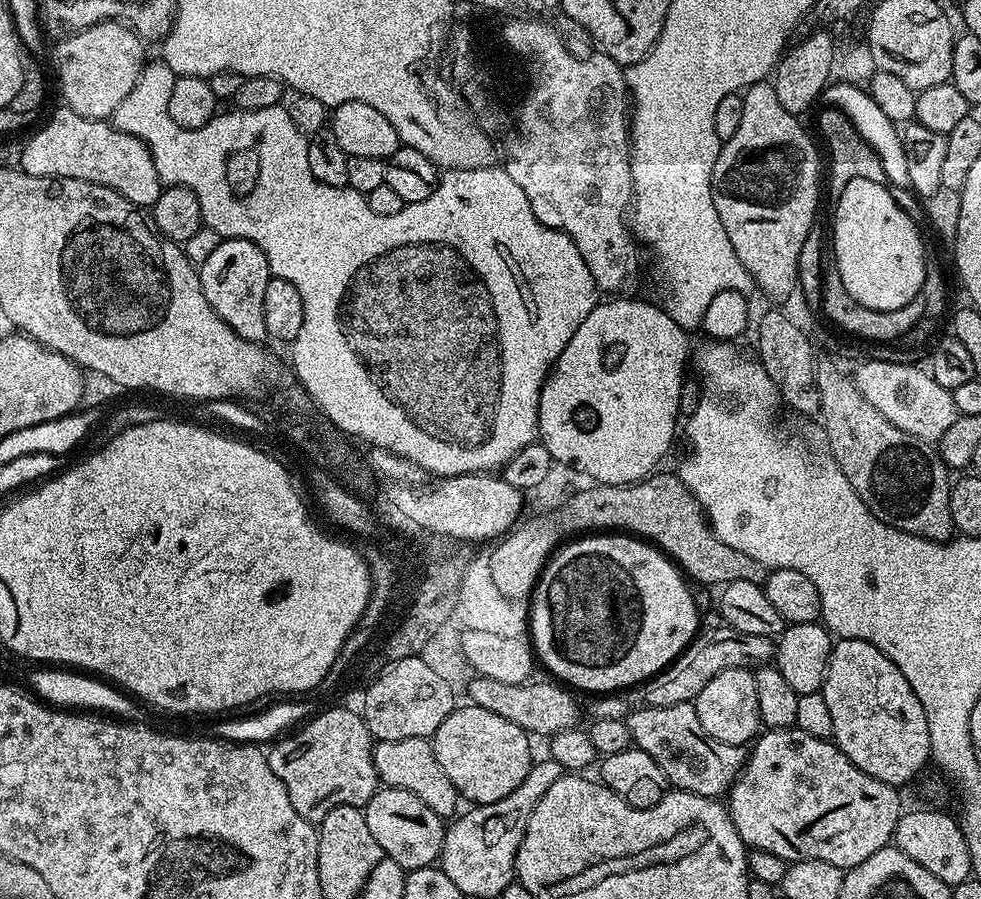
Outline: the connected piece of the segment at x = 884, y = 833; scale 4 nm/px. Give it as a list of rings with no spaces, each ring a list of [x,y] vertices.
[[[770,728],[761,731],[748,752],[744,771],[732,783],[726,807],[745,845],[768,850],[789,862],[821,860],[842,869],[866,862],[870,854],[889,847],[892,831],[902,811],[901,793],[870,778],[832,740],[813,738],[801,728]]]

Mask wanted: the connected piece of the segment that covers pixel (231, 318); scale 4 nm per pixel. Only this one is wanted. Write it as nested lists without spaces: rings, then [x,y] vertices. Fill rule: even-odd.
[[[235,238],[221,239],[218,250],[213,250],[210,258],[206,258],[206,262],[198,265],[198,271],[202,294],[206,294],[206,302],[210,302],[210,306],[218,314],[218,318],[222,318],[222,322],[231,326],[234,334],[257,342],[269,339],[266,330],[266,282],[270,279],[270,273],[266,254],[262,250],[258,250],[258,246],[254,246],[254,242]]]

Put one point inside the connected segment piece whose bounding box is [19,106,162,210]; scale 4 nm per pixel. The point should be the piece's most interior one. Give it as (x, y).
(68, 146)

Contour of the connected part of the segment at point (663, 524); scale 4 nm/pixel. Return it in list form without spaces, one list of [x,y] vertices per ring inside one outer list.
[[[653,475],[651,478],[645,478],[635,484],[588,486],[592,488],[584,488],[581,492],[574,493],[561,508],[554,509],[540,525],[524,524],[518,526],[518,534],[513,530],[507,533],[504,536],[507,543],[502,548],[499,548],[495,543],[489,551],[488,559],[486,559],[487,579],[490,584],[493,584],[499,595],[512,602],[518,602],[522,599],[525,601],[531,597],[544,565],[550,558],[550,553],[561,543],[562,536],[572,538],[577,534],[591,533],[593,530],[611,530],[616,534],[631,534],[633,537],[659,548],[689,581],[696,581],[707,586],[723,586],[730,582],[754,582],[763,585],[764,579],[769,574],[769,568],[762,562],[757,562],[755,558],[742,554],[742,550],[734,550],[734,546],[726,546],[716,537],[716,533],[702,519],[700,503],[692,495],[692,491],[680,481],[679,475],[660,475]]]

